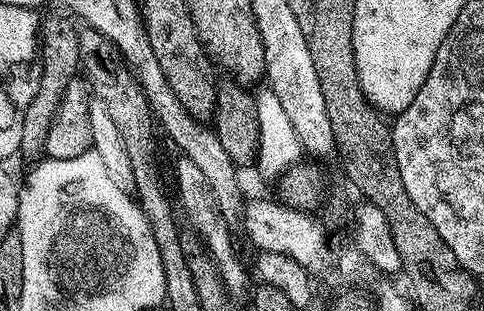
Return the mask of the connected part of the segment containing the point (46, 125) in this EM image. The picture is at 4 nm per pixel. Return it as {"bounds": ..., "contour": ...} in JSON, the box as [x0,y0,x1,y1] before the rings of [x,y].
{"bounds":[20,20,81,162],"contour":[[[49,20],[43,24],[43,49],[40,51],[41,77],[39,90],[35,90],[35,98],[31,98],[31,106],[23,114],[23,130],[21,131],[20,155],[26,156],[29,162],[37,162],[45,156],[47,132],[55,122],[59,106],[63,102],[63,93],[67,86],[78,75],[81,63],[81,36],[65,20]]]}

